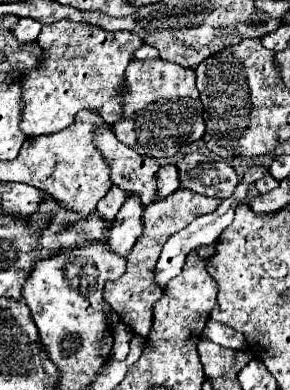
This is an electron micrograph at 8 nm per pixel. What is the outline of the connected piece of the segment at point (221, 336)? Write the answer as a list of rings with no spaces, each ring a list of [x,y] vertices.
[[[209,321],[205,325],[205,331],[203,331],[203,337],[211,339],[213,343],[219,343],[223,347],[235,347],[235,349],[243,349],[245,341],[243,341],[243,335],[229,329],[227,325],[219,325],[219,323],[213,323]]]

